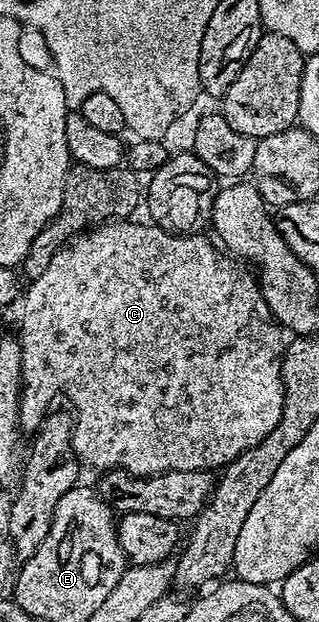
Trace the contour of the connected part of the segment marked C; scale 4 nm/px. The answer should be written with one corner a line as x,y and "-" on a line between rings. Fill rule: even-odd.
136,221
101,222
91,230
76,235
53,256
50,264
46,264
46,272
42,272
42,276
27,283
22,294
24,307
20,310
18,331
22,350
20,425
25,431
39,430
44,417
53,409
52,401
59,394
65,394
72,401
70,410
74,415
72,451
85,467
93,466
96,472
124,470
128,474
137,474
140,478
148,478
152,474
165,474
171,470
216,472
238,456
242,456
242,452
254,448
254,444
270,436
270,432
274,432
284,407
282,360
286,334
280,323
272,317
260,291
259,281
251,273
243,274
231,257
221,253
211,237
204,238
203,233
171,234
161,226
149,224
147,221

